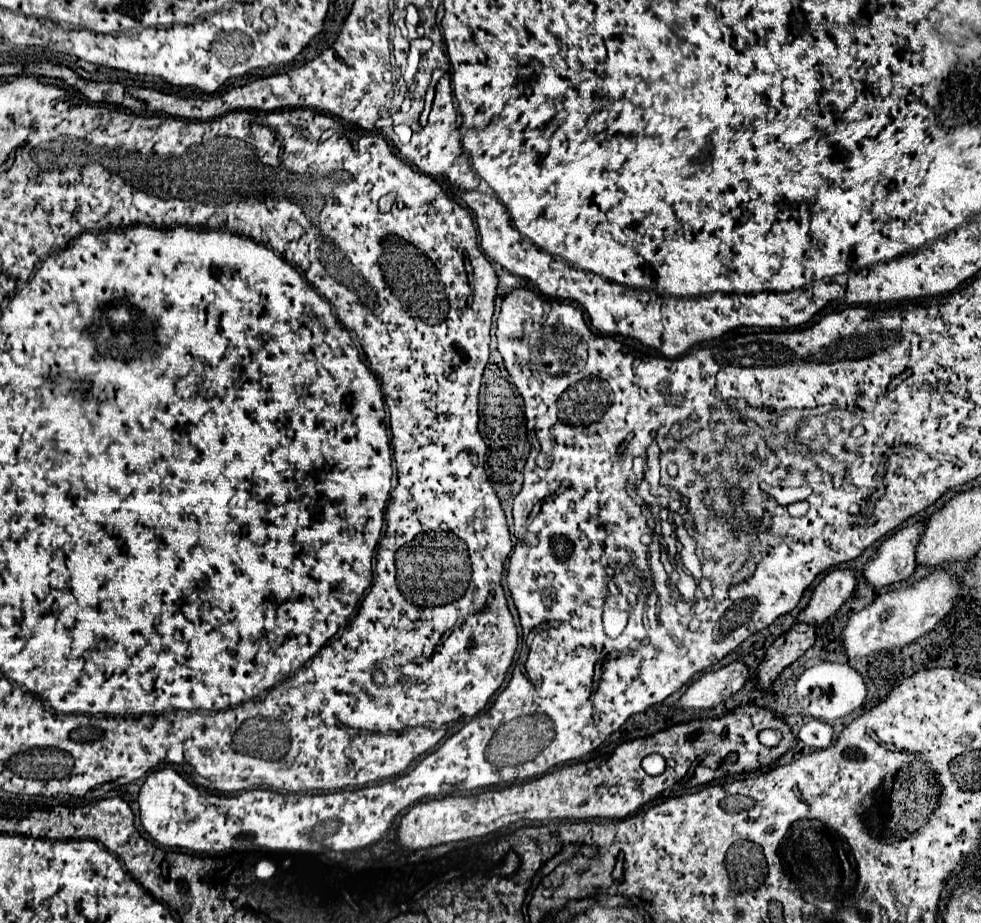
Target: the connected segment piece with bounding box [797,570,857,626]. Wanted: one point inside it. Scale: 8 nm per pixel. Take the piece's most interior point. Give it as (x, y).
(838, 585)

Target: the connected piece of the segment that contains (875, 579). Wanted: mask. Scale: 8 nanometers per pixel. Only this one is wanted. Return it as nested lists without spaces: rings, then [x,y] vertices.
[[[919,522],[915,526],[907,526],[907,528],[901,528],[899,532],[895,532],[891,538],[887,538],[875,558],[871,562],[865,564],[865,568],[861,570],[861,576],[863,580],[873,586],[873,588],[883,588],[883,586],[889,586],[889,584],[895,584],[895,582],[901,582],[901,580],[907,580],[913,570],[915,570],[915,546],[917,542],[921,540],[921,528],[925,528],[925,522]]]

